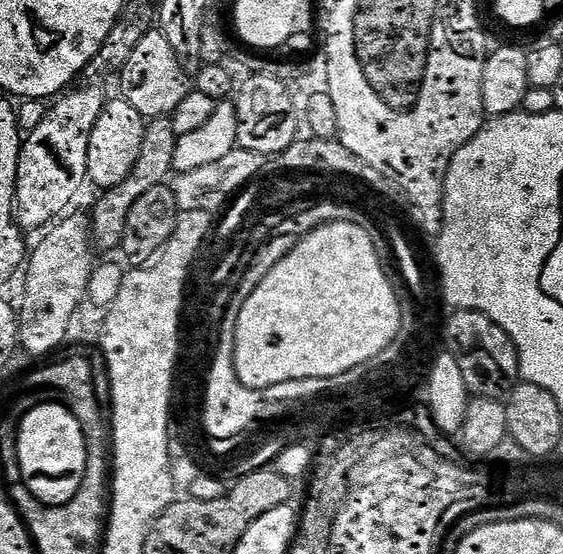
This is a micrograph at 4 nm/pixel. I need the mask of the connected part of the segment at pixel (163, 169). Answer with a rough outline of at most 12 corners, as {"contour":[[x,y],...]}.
{"contour":[[170,118],[147,124],[137,166],[89,212],[96,249],[118,249],[129,210],[168,183],[179,138]]}

